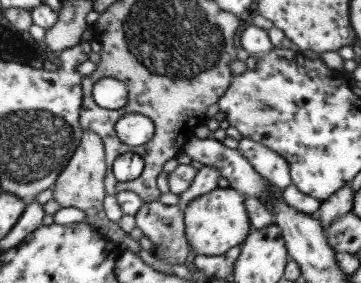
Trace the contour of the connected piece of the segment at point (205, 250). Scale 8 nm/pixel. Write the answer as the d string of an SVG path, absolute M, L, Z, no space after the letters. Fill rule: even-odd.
M229 186L217 187L207 194L201 194L198 198L191 200L185 208L182 208L184 235L190 250L196 256L219 256L244 241L251 231L251 226L243 201L245 201L245 197L235 190L231 190Z

